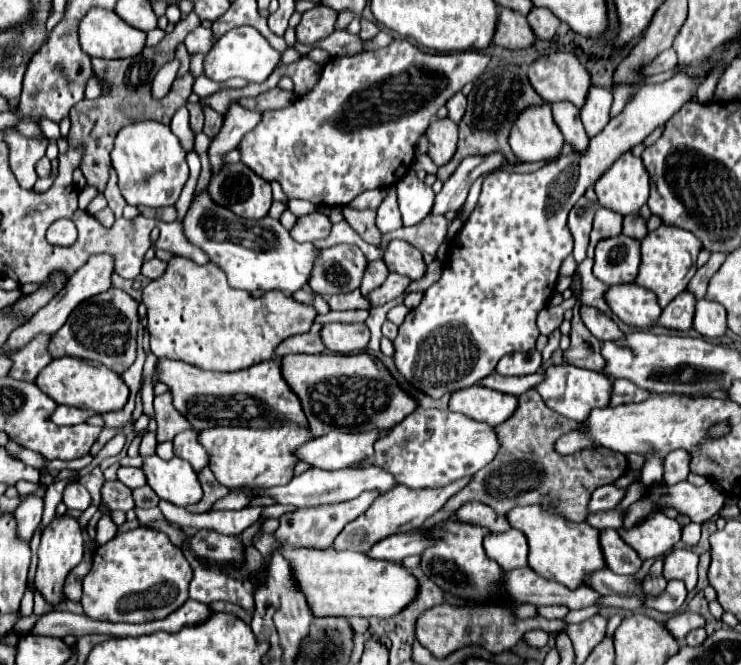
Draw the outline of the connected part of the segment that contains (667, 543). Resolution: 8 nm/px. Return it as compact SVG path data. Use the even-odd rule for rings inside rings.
M656 512L648 516L648 520L636 524L636 528L620 530L620 536L640 554L642 560L660 558L678 544L680 524L666 514Z

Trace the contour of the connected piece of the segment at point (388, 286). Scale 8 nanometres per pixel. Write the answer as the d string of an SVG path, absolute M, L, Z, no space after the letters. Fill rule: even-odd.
M388 274L386 282L384 282L380 288L372 290L372 292L366 296L366 300L370 300L372 306L382 306L382 304L386 304L386 302L390 302L390 300L402 296L404 290L408 288L408 284L410 284L410 282L408 282L406 276Z

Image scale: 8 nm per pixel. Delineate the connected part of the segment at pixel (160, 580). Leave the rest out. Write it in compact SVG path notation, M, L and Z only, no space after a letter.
M138 526L116 534L110 542L98 546L92 556L92 568L82 586L82 608L88 618L108 622L152 622L162 620L188 600L192 566L178 546L160 530Z

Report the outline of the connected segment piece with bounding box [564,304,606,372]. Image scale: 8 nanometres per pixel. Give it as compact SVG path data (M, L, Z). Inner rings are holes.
M580 304L574 306L574 318L572 318L572 330L570 330L570 348L564 352L564 360L568 364L580 366L580 368L602 372L604 364L606 364L604 356L600 354L602 342L596 336L592 336L590 330L580 320L578 306Z

